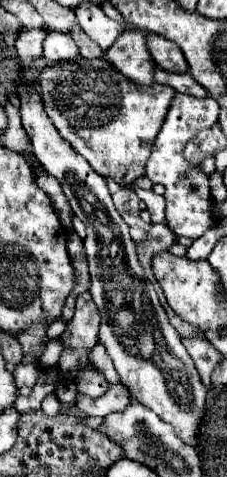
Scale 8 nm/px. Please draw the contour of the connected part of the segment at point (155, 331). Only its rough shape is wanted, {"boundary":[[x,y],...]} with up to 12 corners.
{"boundary":[[22,27],[20,117],[86,225],[90,293],[130,395],[196,445],[206,387],[106,179],[46,115]]}

